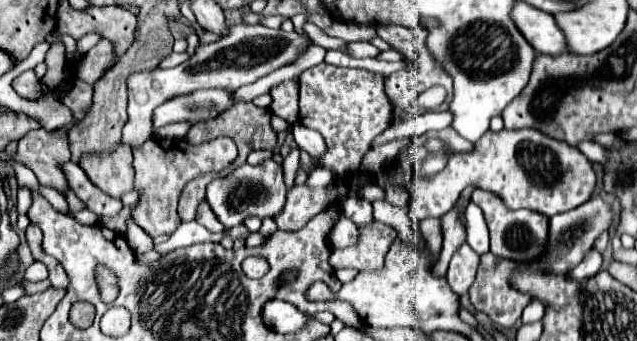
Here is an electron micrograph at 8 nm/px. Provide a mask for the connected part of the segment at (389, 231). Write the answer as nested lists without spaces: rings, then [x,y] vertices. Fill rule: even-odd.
[[[373,220],[367,226],[359,228],[359,238],[355,246],[347,246],[331,252],[331,266],[339,268],[357,268],[357,270],[377,270],[383,266],[389,246],[397,240],[397,230]]]

